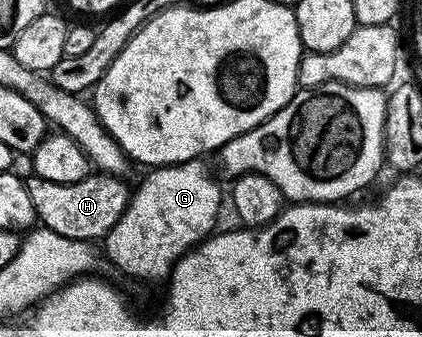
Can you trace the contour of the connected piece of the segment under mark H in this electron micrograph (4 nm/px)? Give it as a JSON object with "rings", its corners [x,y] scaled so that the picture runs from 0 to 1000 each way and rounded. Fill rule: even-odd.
{"rings":[[[78,516],[59,525],[66,588],[85,623],[90,653],[118,685],[152,697],[156,706],[211,718],[239,715],[284,659],[284,635],[308,605],[310,561],[289,549],[277,522],[216,516],[190,540],[114,540]]]}

